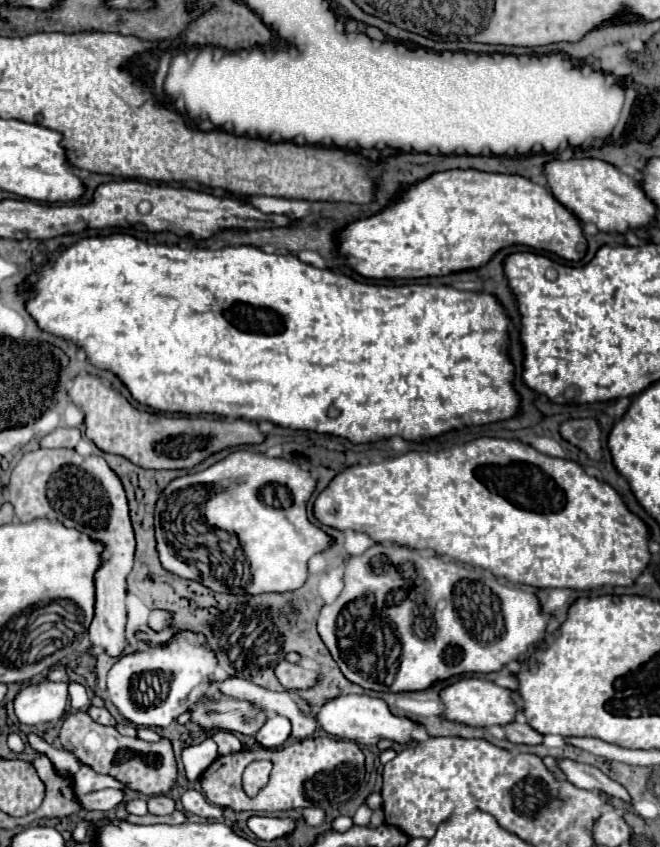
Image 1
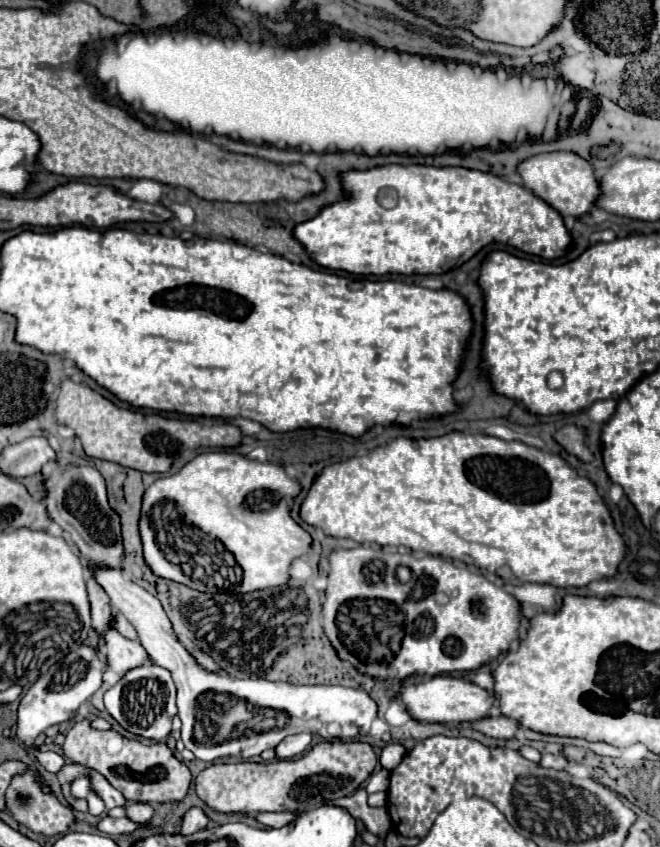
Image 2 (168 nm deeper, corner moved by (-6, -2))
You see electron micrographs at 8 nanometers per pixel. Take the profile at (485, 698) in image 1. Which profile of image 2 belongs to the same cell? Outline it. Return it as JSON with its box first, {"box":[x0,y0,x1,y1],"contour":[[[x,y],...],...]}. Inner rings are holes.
{"box":[401,674,497,724],"contour":[[[447,674],[413,680],[401,690],[401,698],[407,704],[409,714],[421,722],[445,722],[445,724],[461,724],[461,722],[477,722],[489,718],[489,710],[497,704],[497,696],[469,680],[453,678]]]}

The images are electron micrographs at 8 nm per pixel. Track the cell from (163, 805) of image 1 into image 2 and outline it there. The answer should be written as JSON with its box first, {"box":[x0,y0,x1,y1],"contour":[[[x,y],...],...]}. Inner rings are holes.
{"box":[125,802,155,822],"contour":[[[129,802],[125,806],[125,810],[133,822],[149,822],[151,816],[155,814],[155,808],[151,804],[143,804],[143,802]]]}

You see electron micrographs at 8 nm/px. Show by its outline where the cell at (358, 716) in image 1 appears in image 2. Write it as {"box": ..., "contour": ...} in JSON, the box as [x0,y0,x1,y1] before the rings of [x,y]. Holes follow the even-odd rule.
{"box":[95,568,377,760],"contour":[[[99,568],[95,578],[109,594],[113,608],[131,620],[151,660],[171,670],[177,684],[177,708],[183,724],[181,740],[199,760],[247,760],[267,748],[275,748],[285,736],[299,732],[313,732],[325,740],[361,740],[369,736],[371,724],[377,718],[377,702],[365,690],[275,684],[269,680],[239,680],[229,674],[209,674],[181,646],[157,596],[127,580],[121,570]]]}

